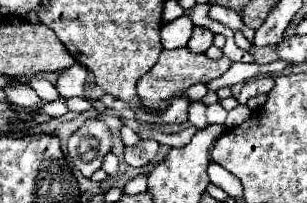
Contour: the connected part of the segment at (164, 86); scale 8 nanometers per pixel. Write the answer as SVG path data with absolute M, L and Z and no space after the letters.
M183 47L183 49L173 49L173 51L167 51L167 49L165 49L165 51L159 55L157 65L155 65L145 77L141 77L141 81L137 83L137 95L141 95L145 107L155 109L155 107L159 107L163 101L181 95L183 91L187 91L187 89L189 89L191 85L195 85L195 83L201 83L201 81L203 81L203 83L209 83L209 81L221 77L229 67L231 67L231 61L229 61L227 57L219 59L219 61L213 61L213 59L209 59L207 55L195 55L195 53L191 53L187 47Z

